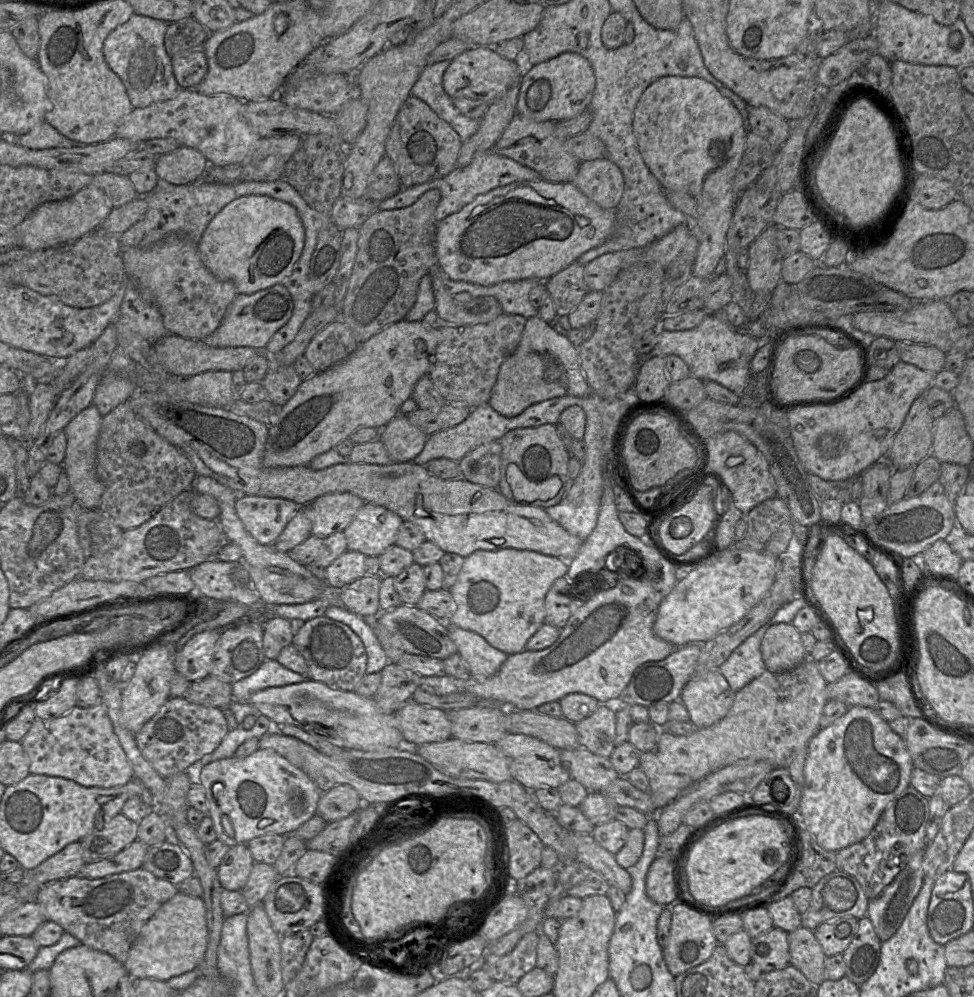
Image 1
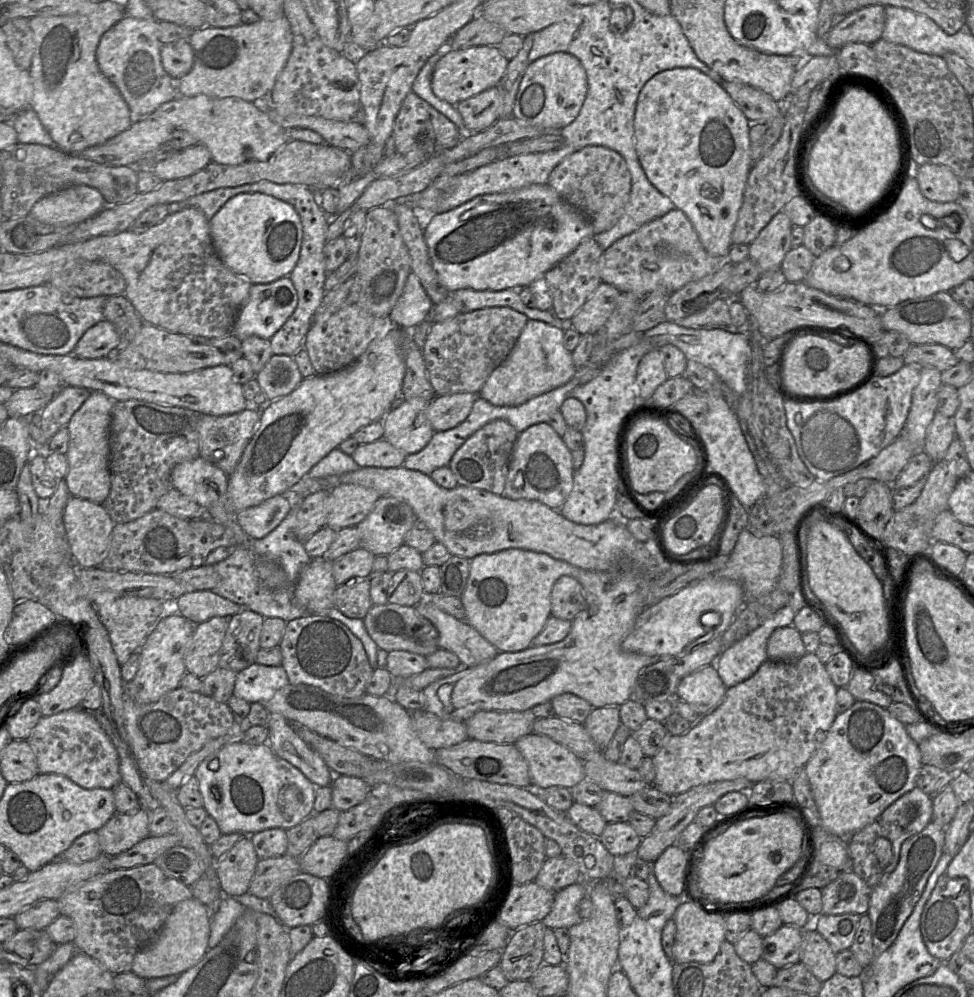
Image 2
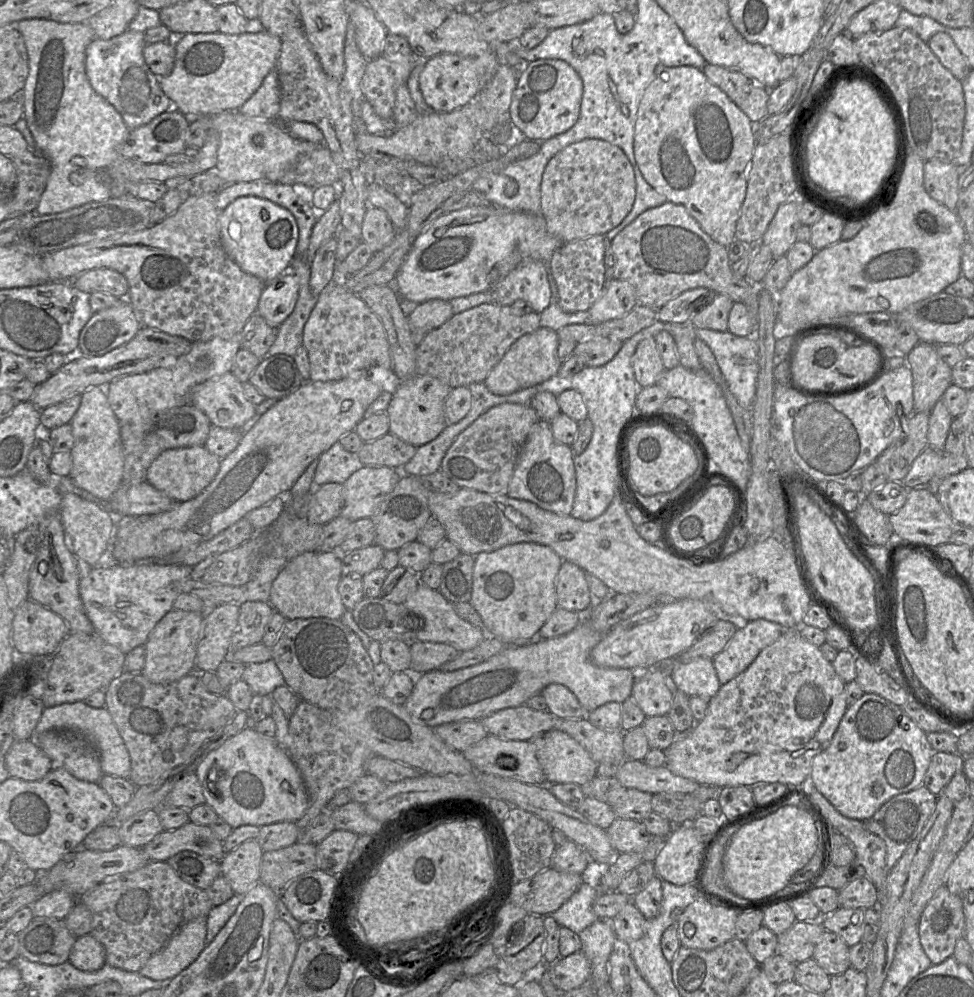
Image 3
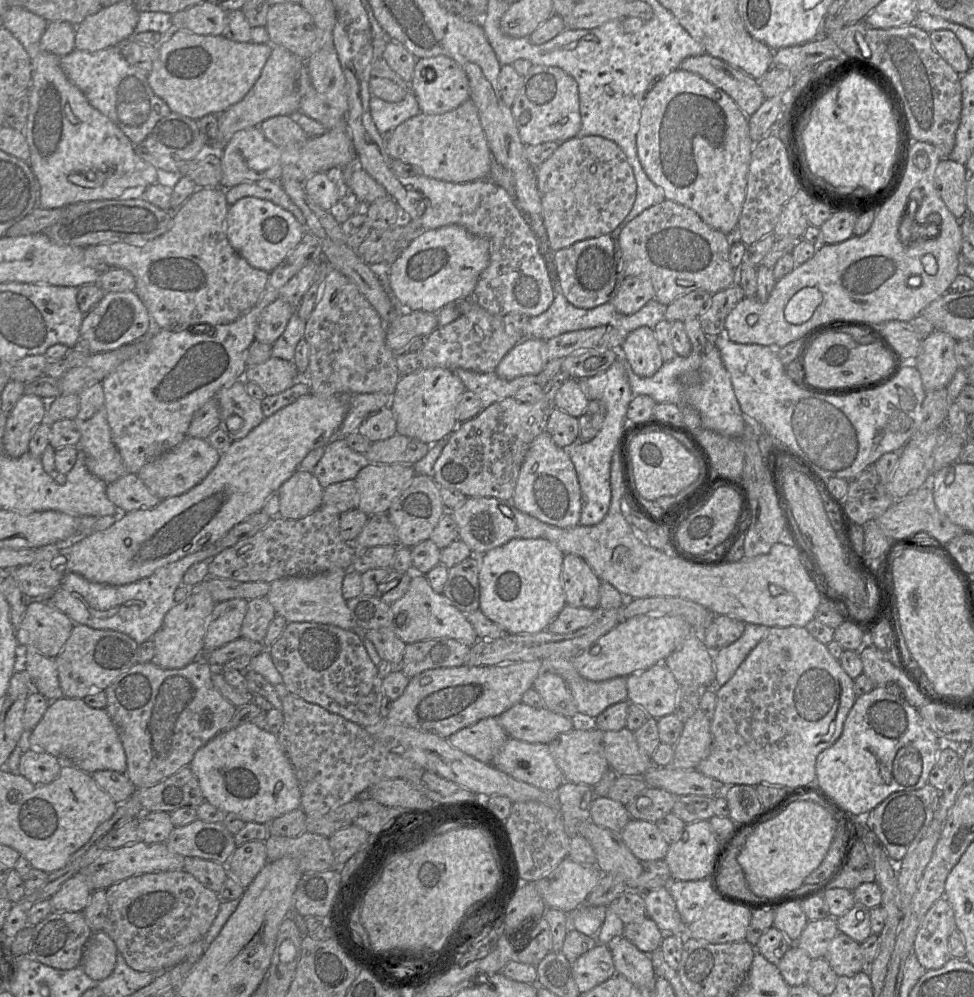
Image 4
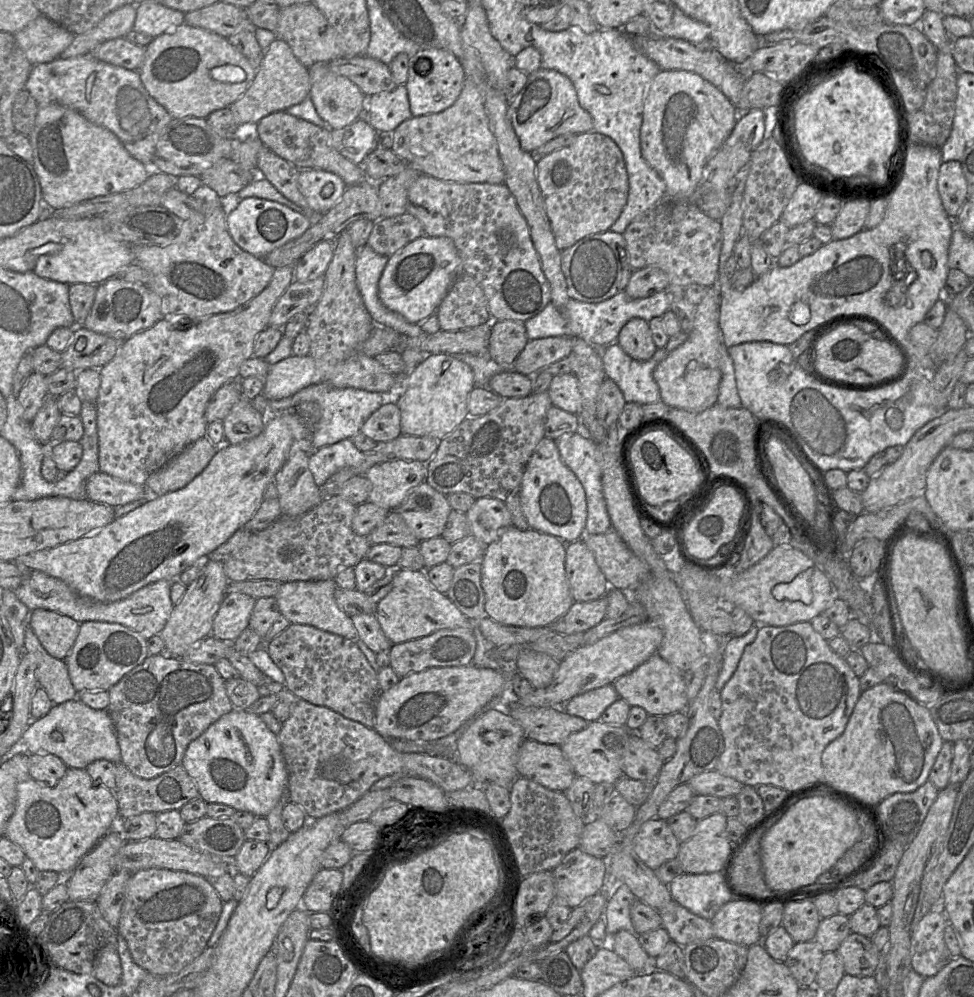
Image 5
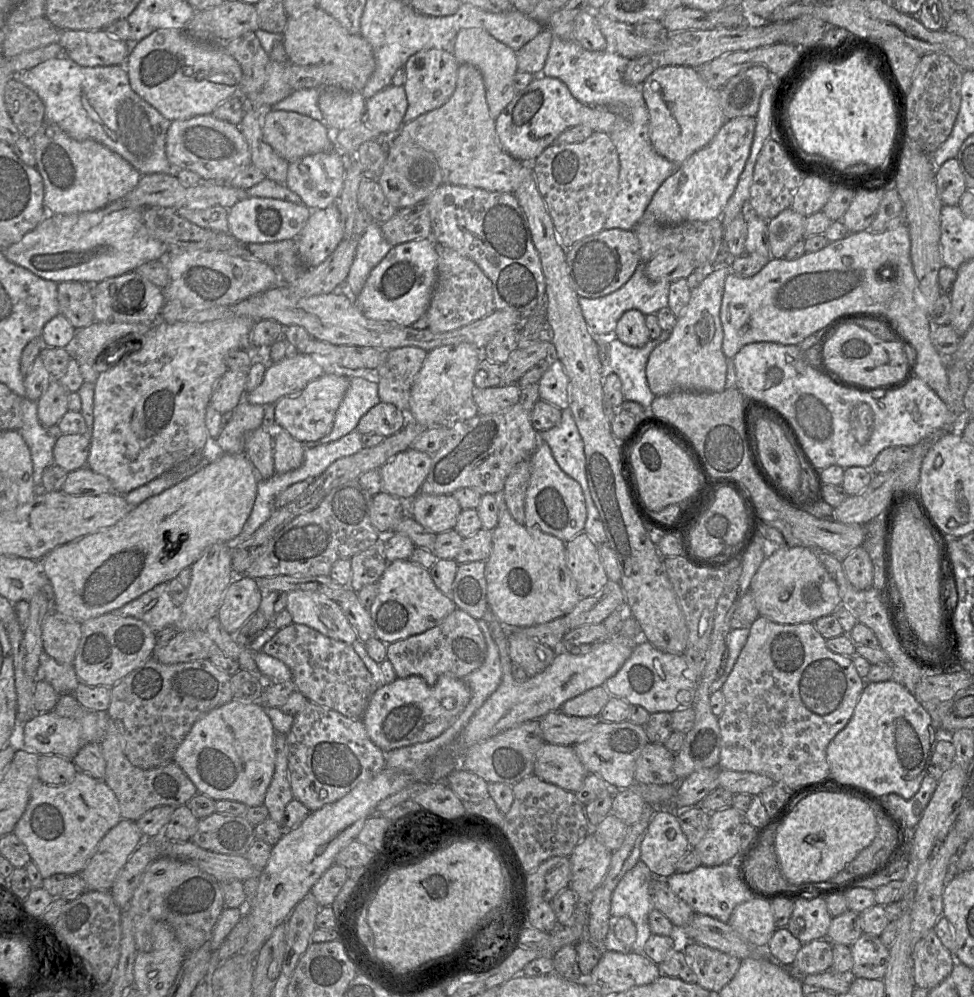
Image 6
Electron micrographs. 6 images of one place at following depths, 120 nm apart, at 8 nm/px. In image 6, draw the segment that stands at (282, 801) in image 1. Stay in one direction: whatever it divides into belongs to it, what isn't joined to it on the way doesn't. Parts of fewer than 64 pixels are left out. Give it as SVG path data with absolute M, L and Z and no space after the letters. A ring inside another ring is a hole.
M236 699L211 710L196 721L173 757L173 761L181 767L200 794L215 801L241 802L248 807L264 804L275 771L275 759L275 729L266 707L259 701L243 702Z

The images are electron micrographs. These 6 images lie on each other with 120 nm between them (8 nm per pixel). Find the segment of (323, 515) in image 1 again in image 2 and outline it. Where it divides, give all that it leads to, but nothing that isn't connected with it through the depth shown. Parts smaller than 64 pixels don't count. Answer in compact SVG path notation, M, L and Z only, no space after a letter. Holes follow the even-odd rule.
M340 484L330 490L326 526L334 530L357 526L373 509L381 495L356 484Z

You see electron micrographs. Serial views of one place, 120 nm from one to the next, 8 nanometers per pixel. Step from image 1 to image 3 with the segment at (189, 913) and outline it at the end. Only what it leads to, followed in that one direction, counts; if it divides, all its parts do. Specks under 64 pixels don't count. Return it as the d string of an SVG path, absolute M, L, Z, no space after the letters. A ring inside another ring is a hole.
M199 917L183 924L165 947L154 954L140 969L140 974L152 980L171 980L196 960L206 946L207 917Z

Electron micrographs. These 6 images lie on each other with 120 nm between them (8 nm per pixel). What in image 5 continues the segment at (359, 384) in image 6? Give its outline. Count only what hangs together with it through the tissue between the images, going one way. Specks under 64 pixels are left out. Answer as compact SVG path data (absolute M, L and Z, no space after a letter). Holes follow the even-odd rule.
M319 382L305 387L295 394L278 399L268 400L262 413L264 418L274 418L306 402L316 402L319 405L319 421L311 429L311 444L314 450L335 444L344 439L351 439L361 432L366 419L380 408L387 397L387 392L370 392L355 388L335 388L325 382Z

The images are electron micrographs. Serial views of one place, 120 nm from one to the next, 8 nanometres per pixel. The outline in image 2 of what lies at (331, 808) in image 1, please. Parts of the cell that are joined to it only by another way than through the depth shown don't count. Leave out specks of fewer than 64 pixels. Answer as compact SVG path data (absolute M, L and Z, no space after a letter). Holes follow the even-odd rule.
M335 775L331 783L332 808L347 811L363 802L371 791L362 778L347 775Z

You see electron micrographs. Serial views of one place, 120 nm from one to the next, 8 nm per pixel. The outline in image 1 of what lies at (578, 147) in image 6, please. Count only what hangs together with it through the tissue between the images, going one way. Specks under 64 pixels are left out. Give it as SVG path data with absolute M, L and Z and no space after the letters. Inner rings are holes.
M608 157L581 162L573 184L607 210L617 208L624 191L622 172Z

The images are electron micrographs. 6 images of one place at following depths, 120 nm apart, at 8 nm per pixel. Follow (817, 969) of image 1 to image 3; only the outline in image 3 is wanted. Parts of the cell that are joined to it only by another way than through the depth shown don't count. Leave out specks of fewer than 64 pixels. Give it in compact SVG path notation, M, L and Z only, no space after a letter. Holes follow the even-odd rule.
M824 931L815 946L812 958L830 976L842 974L851 967L850 947L841 936Z

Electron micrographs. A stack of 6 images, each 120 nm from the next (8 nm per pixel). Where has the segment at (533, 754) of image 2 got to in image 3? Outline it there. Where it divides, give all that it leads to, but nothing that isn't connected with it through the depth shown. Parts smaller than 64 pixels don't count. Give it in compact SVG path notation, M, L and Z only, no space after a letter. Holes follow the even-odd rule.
M553 729L531 740L545 775L546 784L583 786L597 772L597 763L569 734Z

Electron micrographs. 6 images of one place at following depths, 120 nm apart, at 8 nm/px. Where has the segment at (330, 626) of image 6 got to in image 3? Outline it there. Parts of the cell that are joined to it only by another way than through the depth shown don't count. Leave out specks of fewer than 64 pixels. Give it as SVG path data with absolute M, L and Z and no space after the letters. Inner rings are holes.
M338 551L304 552L288 561L280 571L270 589L269 604L287 620L340 619L347 610L338 592L342 577L341 554Z

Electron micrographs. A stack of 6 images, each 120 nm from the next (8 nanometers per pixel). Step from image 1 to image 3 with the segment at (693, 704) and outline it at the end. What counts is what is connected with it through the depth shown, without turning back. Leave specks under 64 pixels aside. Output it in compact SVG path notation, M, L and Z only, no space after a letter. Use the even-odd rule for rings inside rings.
M699 657L689 662L678 662L673 659L670 674L670 686L689 697L698 696L708 701L720 688L713 661Z

